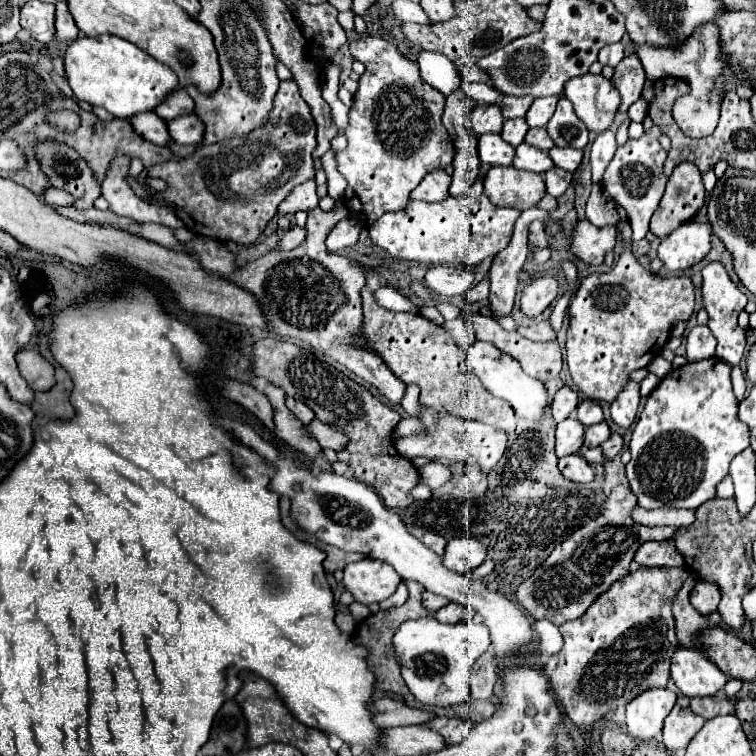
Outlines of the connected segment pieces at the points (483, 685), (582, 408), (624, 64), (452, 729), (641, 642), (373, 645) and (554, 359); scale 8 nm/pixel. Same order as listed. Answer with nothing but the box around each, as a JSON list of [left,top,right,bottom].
[[470,651,498,699],[578,397,602,427],[612,55,646,113],[426,717,472,745],[544,567,686,733],[354,581,430,707],[468,313,562,381]]

